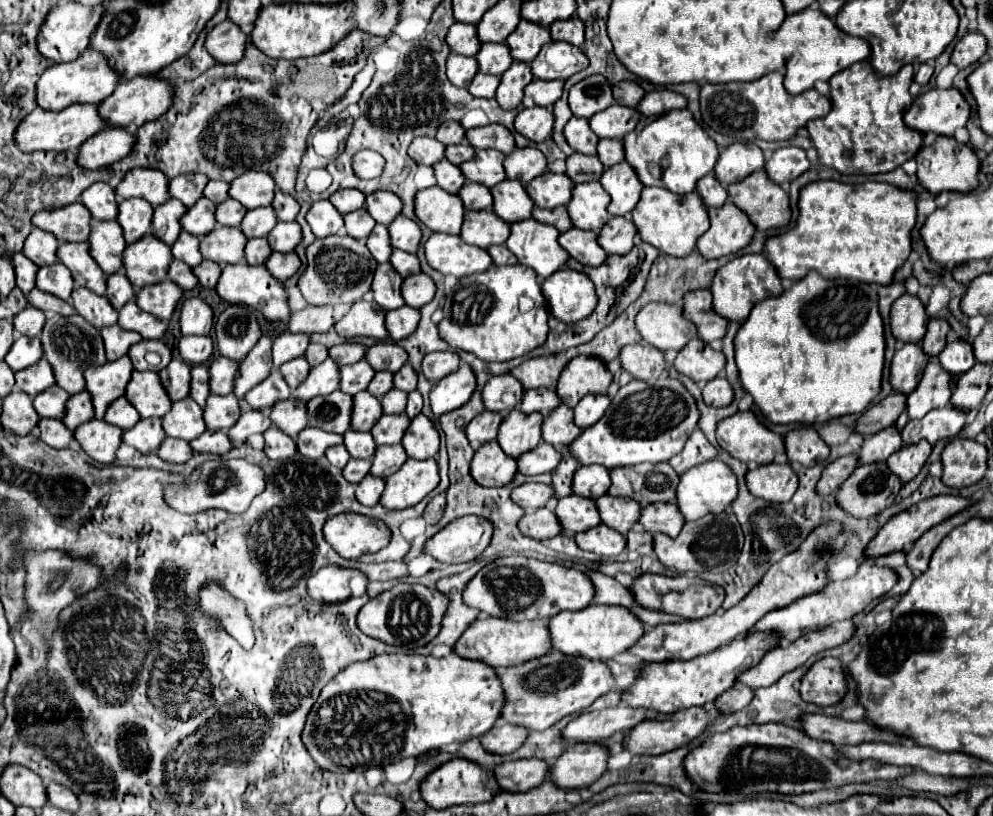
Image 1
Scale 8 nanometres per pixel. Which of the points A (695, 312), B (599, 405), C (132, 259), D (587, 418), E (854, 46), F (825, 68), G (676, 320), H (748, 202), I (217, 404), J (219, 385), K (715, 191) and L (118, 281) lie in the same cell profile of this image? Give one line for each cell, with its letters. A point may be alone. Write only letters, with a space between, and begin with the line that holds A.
A
B D
C
E F
G
H
I
J
K
L

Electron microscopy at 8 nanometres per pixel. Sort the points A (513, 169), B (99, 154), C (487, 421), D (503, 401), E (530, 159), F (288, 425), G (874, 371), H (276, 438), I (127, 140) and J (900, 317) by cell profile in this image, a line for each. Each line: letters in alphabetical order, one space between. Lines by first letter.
A E
B I
C
D
F
G
H
J

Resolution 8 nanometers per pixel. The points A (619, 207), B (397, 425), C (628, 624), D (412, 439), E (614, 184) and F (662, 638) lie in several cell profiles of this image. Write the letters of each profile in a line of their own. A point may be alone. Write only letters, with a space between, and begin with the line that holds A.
A E
B
C
D
F

